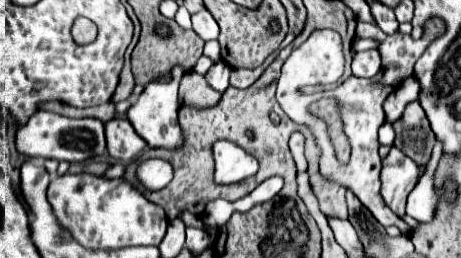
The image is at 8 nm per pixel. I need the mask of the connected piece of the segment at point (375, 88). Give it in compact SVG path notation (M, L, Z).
M433 19L427 27L425 27L425 35L421 37L423 41L413 41L411 35L403 35L401 31L393 33L393 35L385 35L379 27L365 27L365 23L357 23L357 37L363 37L363 39L373 39L379 43L379 53L381 53L381 71L371 77L371 79L357 79L357 77L349 77L345 79L339 87L331 89L331 91L321 91L321 93L315 93L317 99L323 99L323 97L335 97L339 101L339 115L341 115L341 123L343 123L343 131L349 139L349 145L351 145L351 159L347 165L339 165L337 159L335 159L335 151L333 147L329 145L329 139L327 139L327 131L323 131L321 123L315 121L313 117L301 113L301 95L293 97L293 91L297 91L297 87L289 87L289 79L285 79L285 75L279 77L277 81L277 101L281 105L281 109L287 113L287 117L299 125L307 125L311 135L315 137L315 143L319 145L321 149L321 159L319 159L319 173L321 177L329 179L329 181L335 181L335 183L341 183L343 187L351 189L359 201L363 203L363 207L367 207L371 211L371 215L383 225L383 227L389 227L389 225L397 225L401 229L403 235L409 235L411 233L411 227L407 223L403 223L397 215L393 215L393 211L389 211L389 207L383 203L381 195L379 195L379 171L381 171L381 157L377 153L377 147L379 147L379 141L377 141L377 129L385 123L385 113L383 113L383 101L387 99L389 93L393 93L401 81L405 77L409 77L413 73L413 65L415 61L421 57L421 53L425 51L425 45L429 45L437 35L441 35L445 29L443 21L441 19Z

